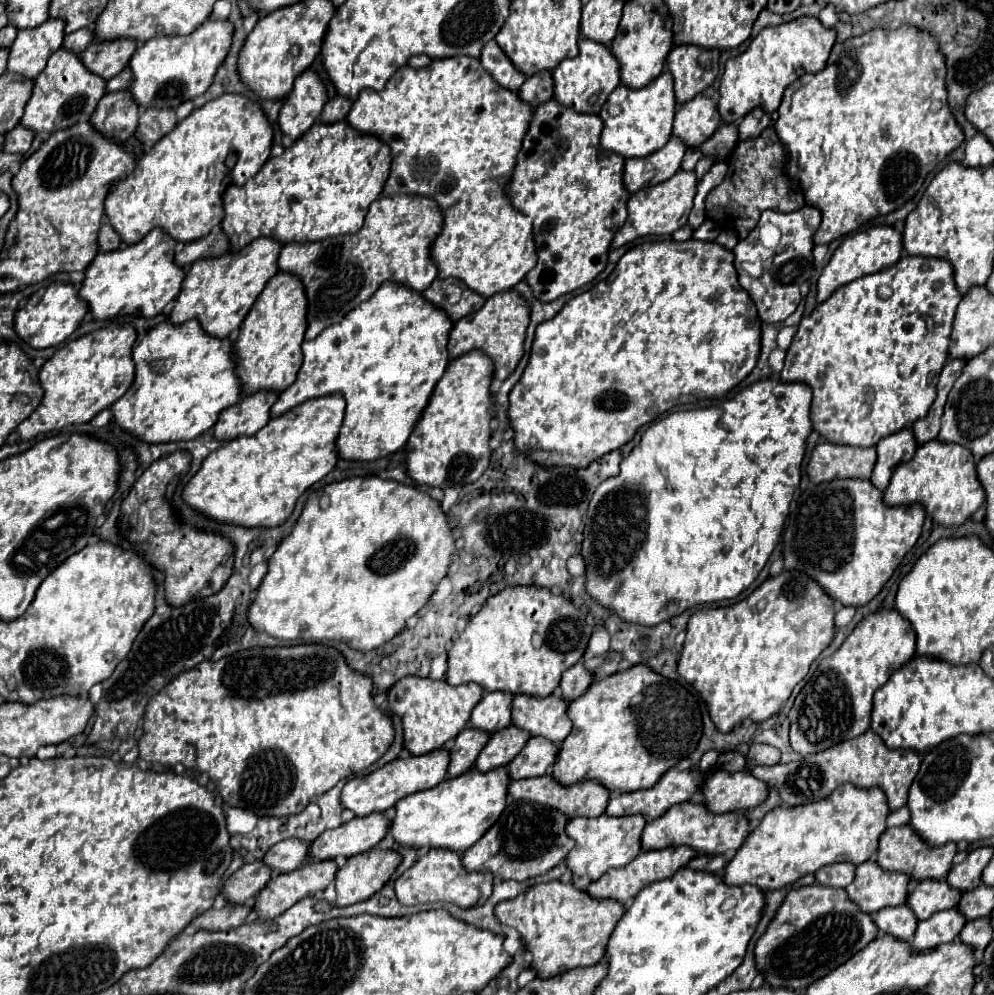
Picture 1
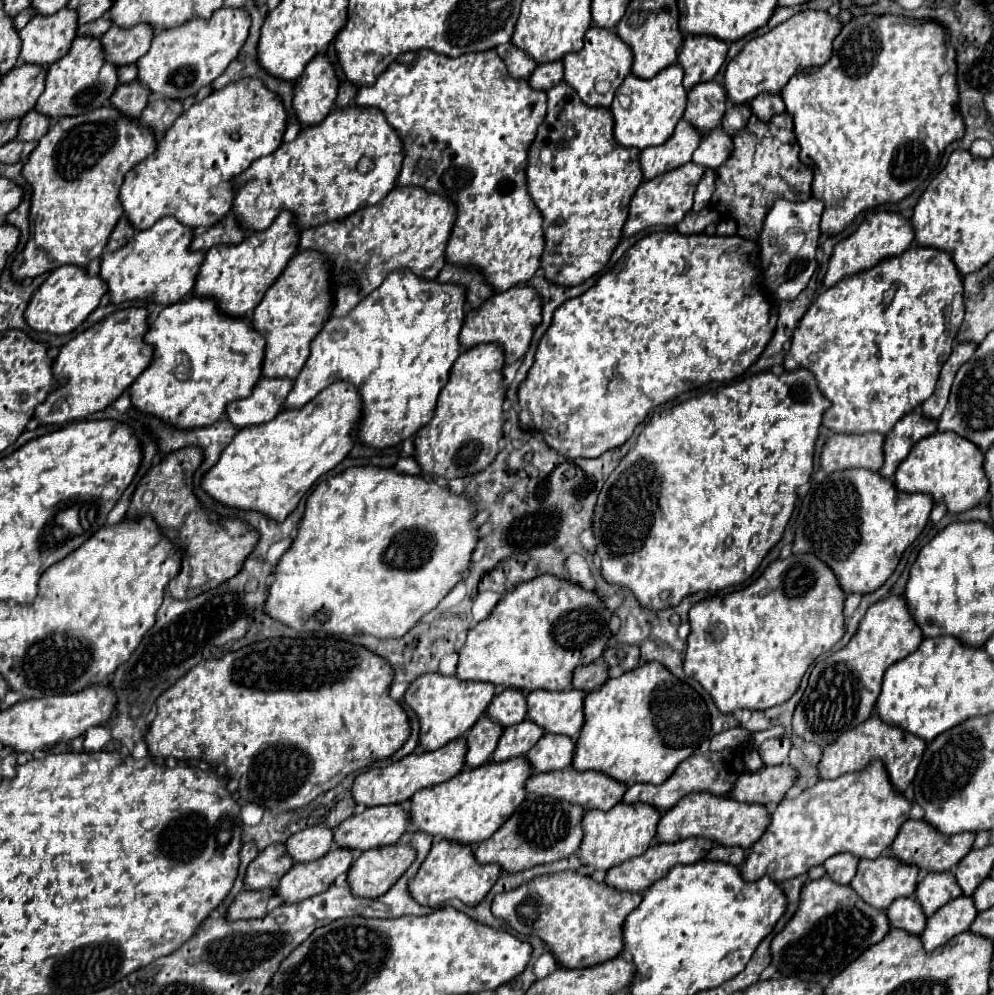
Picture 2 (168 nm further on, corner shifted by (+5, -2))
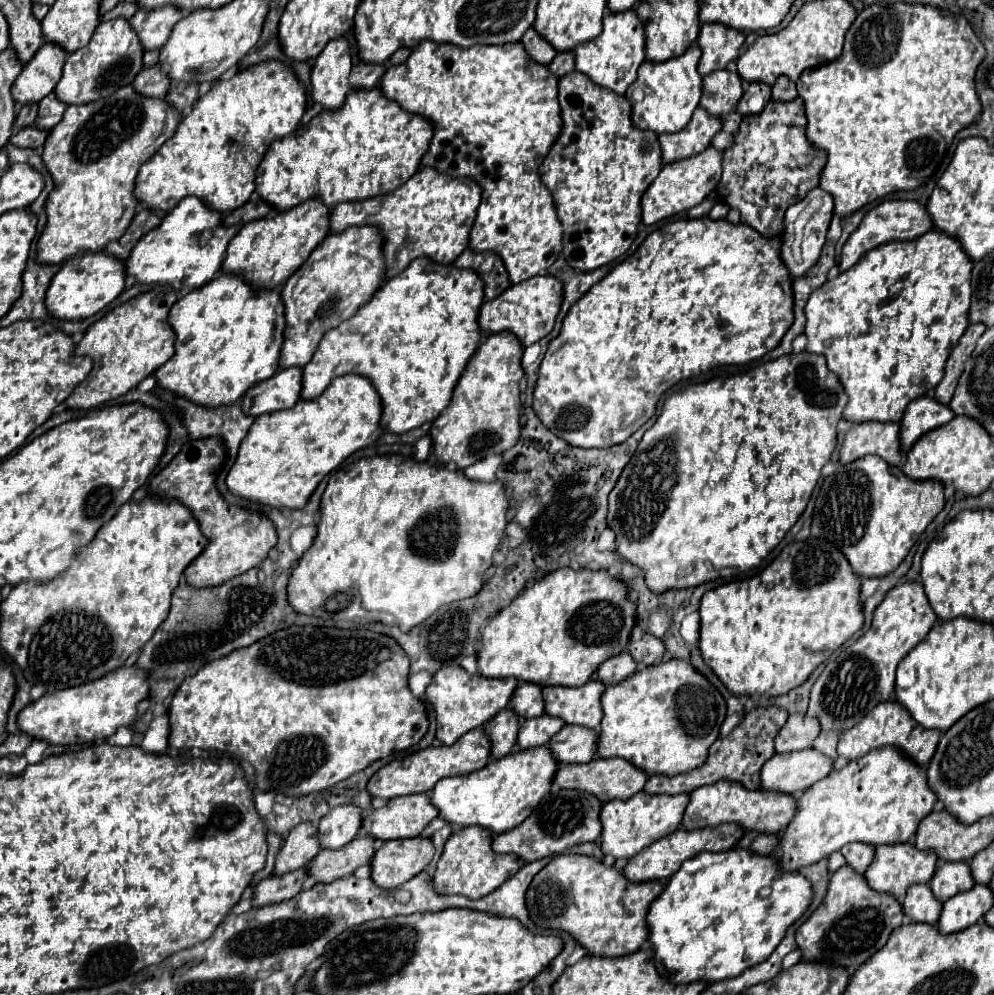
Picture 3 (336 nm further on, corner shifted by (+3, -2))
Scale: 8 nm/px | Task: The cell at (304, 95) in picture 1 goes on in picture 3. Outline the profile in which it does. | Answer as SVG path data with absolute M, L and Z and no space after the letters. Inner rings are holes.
M345 37L333 39L327 43L323 53L313 63L311 85L313 85L313 101L323 107L337 109L347 93L351 91L349 73L351 73L351 51L349 41Z

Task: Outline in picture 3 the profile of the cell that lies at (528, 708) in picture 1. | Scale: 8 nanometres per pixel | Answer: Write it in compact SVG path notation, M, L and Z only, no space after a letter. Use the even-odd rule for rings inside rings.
M591 679L581 687L545 687L545 713L561 717L565 723L597 729L603 719L601 695L605 685Z

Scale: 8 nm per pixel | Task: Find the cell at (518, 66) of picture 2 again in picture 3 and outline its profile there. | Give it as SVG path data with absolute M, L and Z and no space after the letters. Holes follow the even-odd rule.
M533 27L525 33L525 37L521 39L525 49L529 51L529 55L537 61L537 63L543 63L543 65L549 65L553 61L553 57L557 55L557 51L553 49L553 45L549 45Z

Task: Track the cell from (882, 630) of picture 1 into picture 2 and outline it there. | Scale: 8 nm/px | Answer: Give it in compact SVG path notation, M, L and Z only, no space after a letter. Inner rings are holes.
M889 597L871 605L851 641L827 659L815 663L809 685L793 713L793 735L801 737L805 743L825 747L867 721L881 693L885 669L913 653L921 641L919 627L913 623L913 617L909 617L903 597Z

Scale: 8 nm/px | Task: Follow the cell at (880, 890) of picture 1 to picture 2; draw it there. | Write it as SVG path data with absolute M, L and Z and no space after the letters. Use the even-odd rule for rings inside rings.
M877 857L859 861L857 875L851 881L855 893L877 909L887 909L899 897L915 893L919 869L901 863L895 857Z

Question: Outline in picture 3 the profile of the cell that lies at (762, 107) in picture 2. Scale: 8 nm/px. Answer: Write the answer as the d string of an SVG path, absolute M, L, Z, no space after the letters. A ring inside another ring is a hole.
M779 77L777 83L773 85L773 99L775 101L791 101L797 97L797 87L795 83L787 77Z

